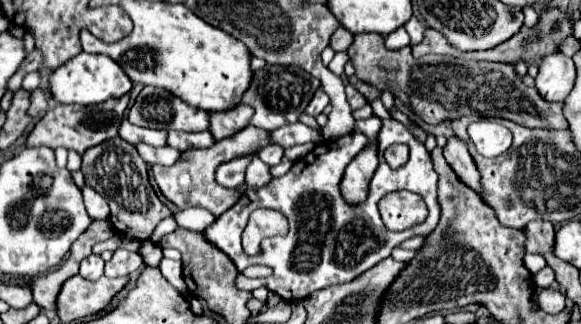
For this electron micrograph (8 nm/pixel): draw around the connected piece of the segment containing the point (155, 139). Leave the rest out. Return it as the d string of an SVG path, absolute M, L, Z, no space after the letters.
M124 119L124 121L120 123L118 135L120 135L124 141L132 143L132 145L138 145L138 143L148 143L148 145L154 145L154 147L166 145L166 131L144 129L144 127L132 125L128 119Z

